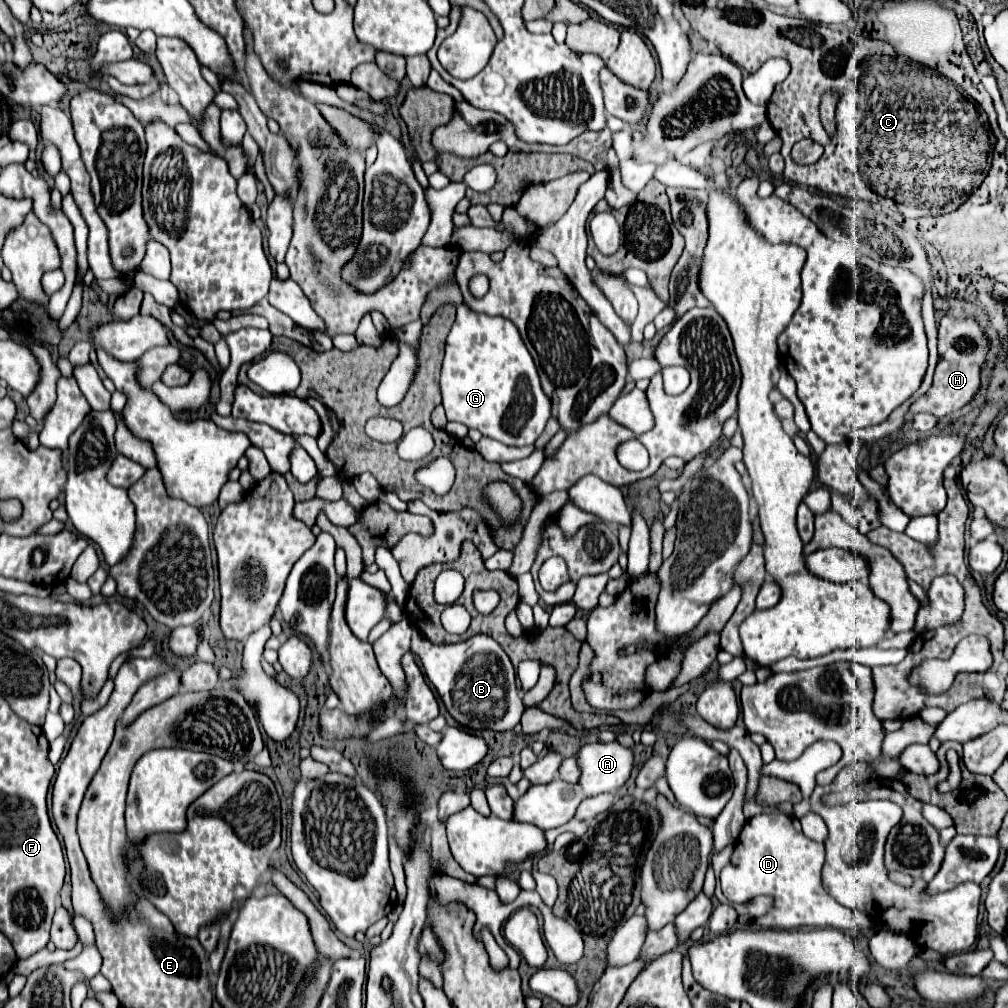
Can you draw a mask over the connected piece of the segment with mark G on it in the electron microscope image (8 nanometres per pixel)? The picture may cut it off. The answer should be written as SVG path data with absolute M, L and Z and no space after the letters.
M464 304L458 308L456 322L446 340L446 358L442 364L442 406L452 422L462 422L468 428L480 430L484 436L494 438L506 446L526 446L534 444L542 434L548 418L552 416L552 402L544 394L538 378L538 370L530 352L526 350L516 326L504 318L490 318L486 314L476 314Z

